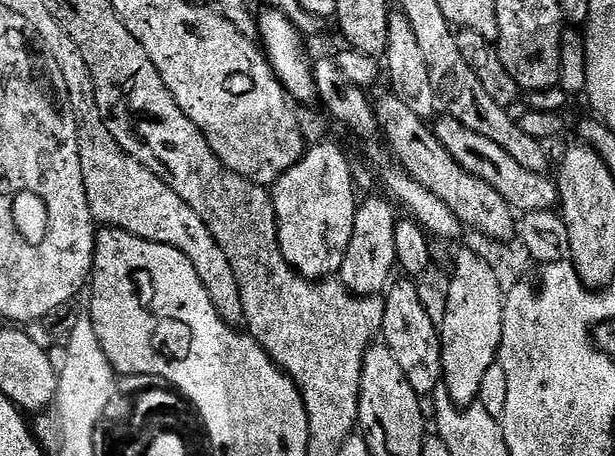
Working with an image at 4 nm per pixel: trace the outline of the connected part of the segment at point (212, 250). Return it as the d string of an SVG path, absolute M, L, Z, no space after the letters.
M90 123L84 124L78 131L76 167L80 172L80 182L86 193L86 206L89 207L91 216L97 222L99 219L107 228L125 231L127 235L132 235L136 239L147 239L150 243L166 243L169 247L175 247L177 251L184 253L206 287L219 317L231 325L243 322L240 289L234 280L229 259L224 257L222 250L214 243L210 230L202 224L200 217L196 217L196 213L188 204L180 201L178 194L159 175L153 175L147 167L137 163L130 155L125 155L105 127L101 125L93 127Z

